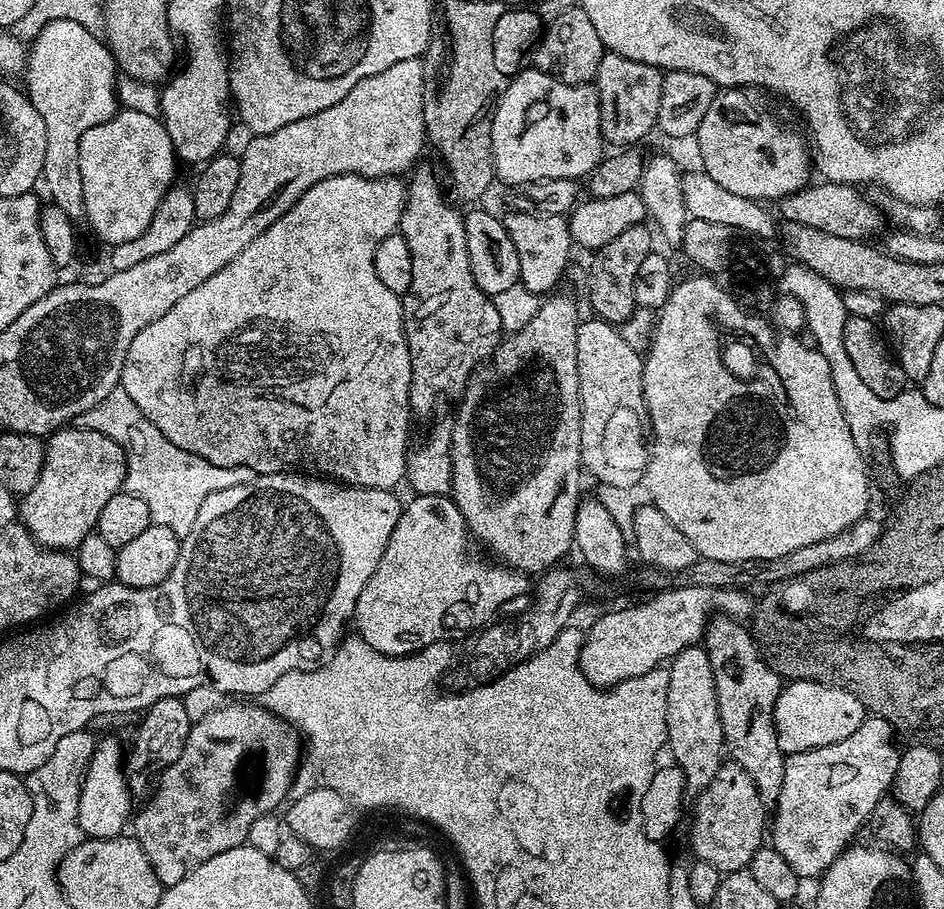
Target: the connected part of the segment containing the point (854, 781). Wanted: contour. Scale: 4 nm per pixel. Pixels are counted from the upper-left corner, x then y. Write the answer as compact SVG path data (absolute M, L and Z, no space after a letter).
M878 714L869 715L850 734L850 738L842 738L842 742L834 742L830 746L822 746L805 752L793 752L785 759L786 778L782 778L782 794L770 820L770 846L790 862L794 874L802 878L819 878L824 871L849 847L855 832L859 833L864 827L866 818L880 800L889 795L892 779L896 777L900 752L892 741L894 729Z

